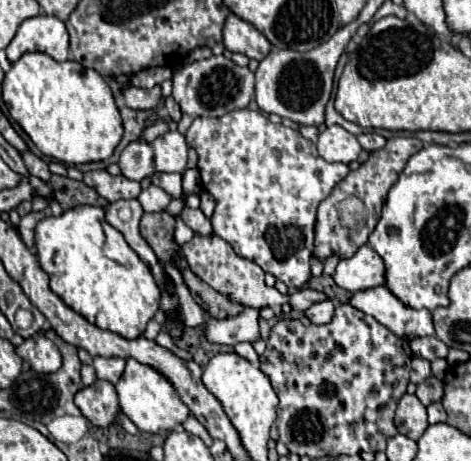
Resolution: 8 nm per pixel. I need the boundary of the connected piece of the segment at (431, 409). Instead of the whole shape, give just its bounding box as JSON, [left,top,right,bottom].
[427,401,447,425]

